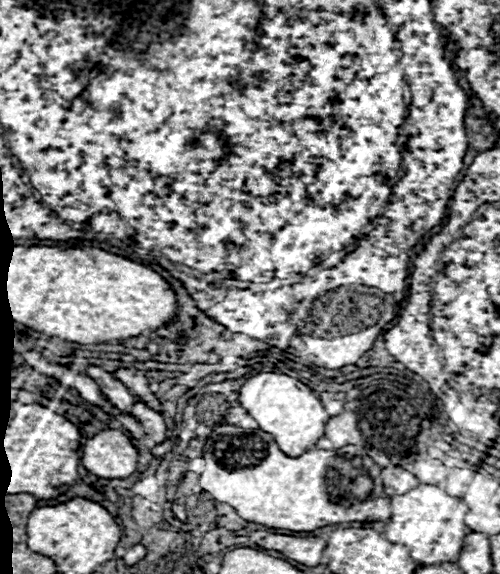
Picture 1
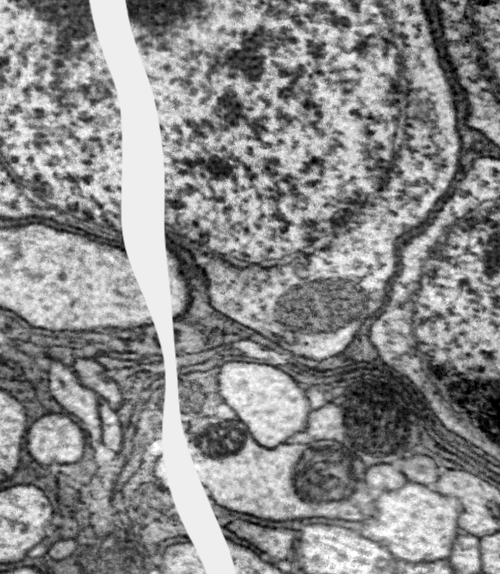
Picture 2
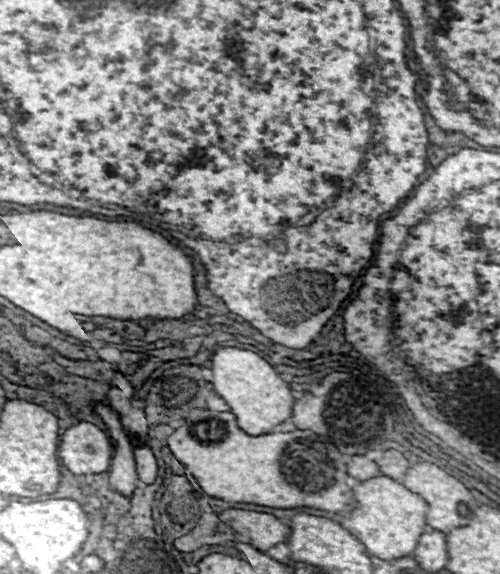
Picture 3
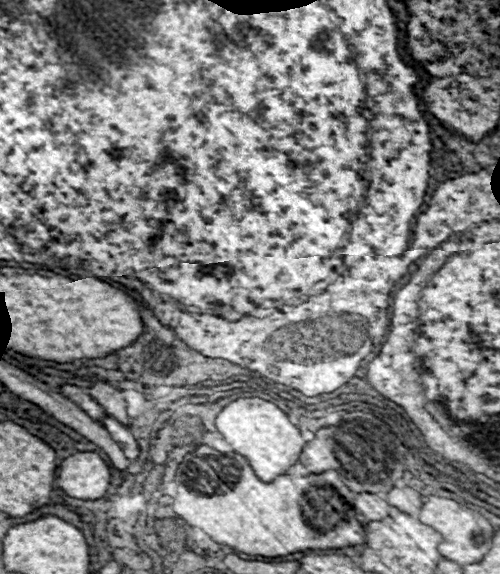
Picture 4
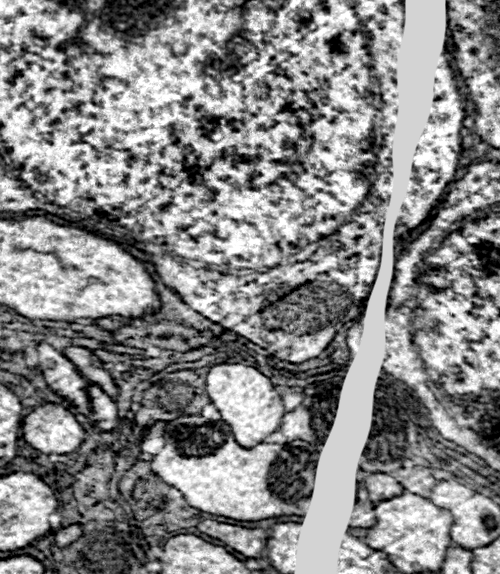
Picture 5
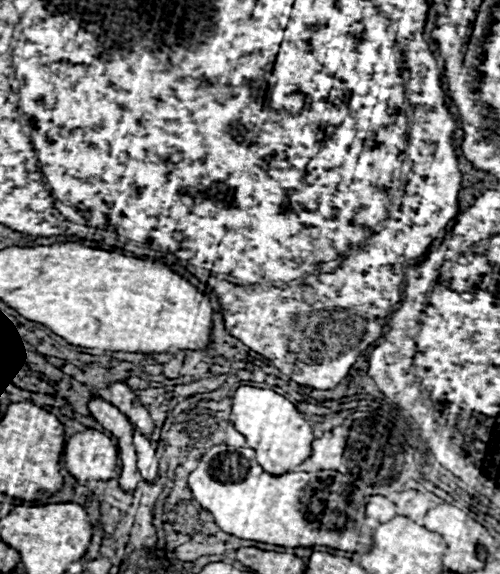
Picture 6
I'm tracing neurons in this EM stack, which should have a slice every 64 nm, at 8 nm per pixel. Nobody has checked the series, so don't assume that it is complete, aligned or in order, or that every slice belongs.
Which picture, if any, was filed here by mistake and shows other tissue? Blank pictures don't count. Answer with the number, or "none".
none

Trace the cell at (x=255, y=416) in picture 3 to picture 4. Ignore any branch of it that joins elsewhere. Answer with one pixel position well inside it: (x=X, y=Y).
(x=258, y=429)

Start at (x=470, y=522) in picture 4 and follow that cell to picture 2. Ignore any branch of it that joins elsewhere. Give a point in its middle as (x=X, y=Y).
(x=486, y=509)

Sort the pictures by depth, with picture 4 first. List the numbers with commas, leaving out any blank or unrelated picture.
4, 1, 5, 2, 6, 3

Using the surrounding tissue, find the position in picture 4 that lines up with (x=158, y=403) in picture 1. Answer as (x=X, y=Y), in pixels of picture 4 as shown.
(x=136, y=426)

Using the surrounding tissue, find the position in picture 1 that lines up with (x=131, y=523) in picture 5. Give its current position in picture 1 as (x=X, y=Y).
(x=192, y=541)

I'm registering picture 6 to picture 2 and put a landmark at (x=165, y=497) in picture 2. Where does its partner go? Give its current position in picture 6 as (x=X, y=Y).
(x=195, y=516)

